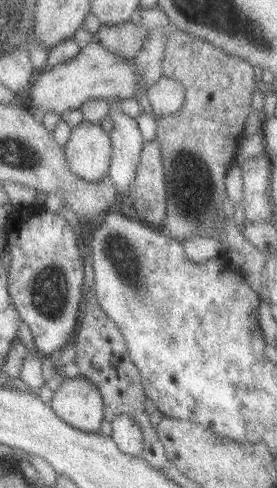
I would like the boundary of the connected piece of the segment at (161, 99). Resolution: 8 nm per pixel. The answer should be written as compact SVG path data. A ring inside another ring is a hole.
M161 76L146 90L146 97L152 113L169 116L181 108L184 99L183 87L176 81Z

